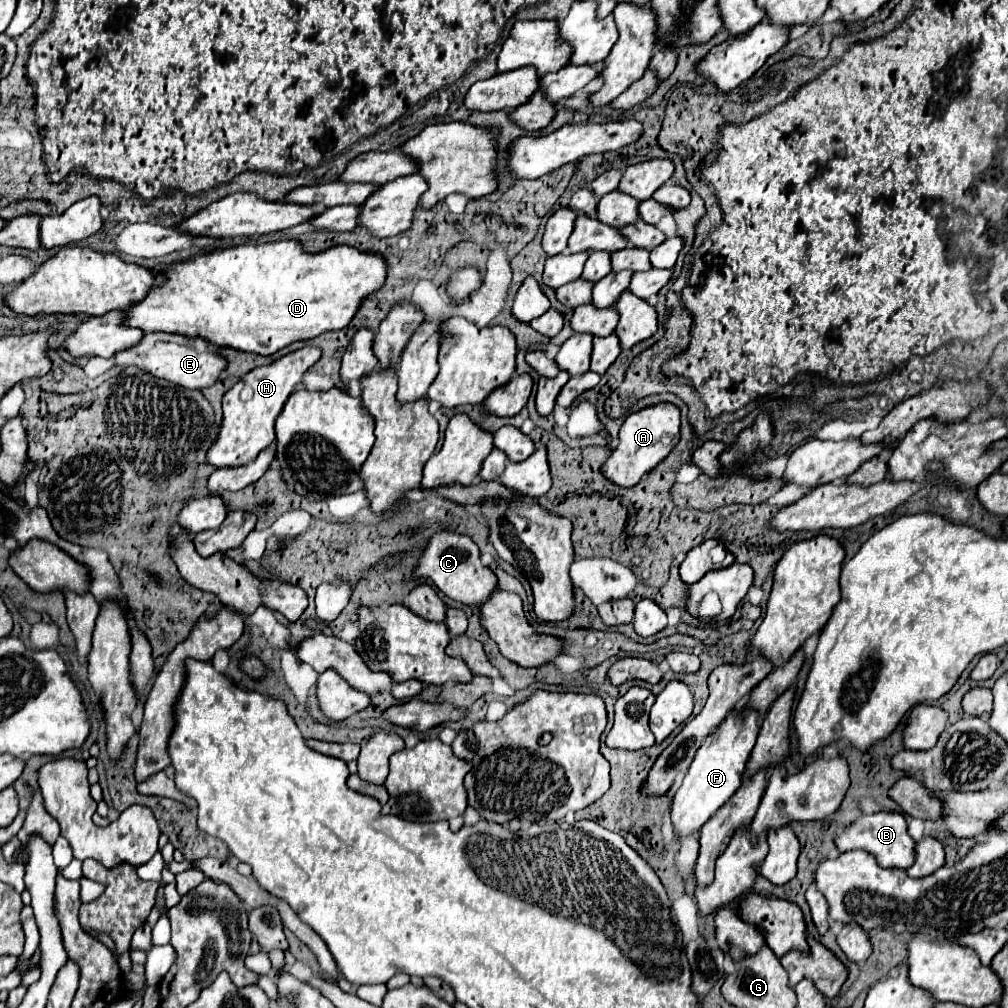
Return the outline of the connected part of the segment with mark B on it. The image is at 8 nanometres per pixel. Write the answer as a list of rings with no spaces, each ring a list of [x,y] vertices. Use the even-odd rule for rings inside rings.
[[[879,811],[873,815],[861,815],[851,827],[847,827],[837,839],[837,849],[851,851],[851,849],[863,849],[871,853],[881,867],[899,867],[907,869],[915,863],[915,841],[907,833],[905,817],[897,811]]]

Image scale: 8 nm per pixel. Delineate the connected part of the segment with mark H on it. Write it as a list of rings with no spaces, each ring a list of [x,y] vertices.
[[[303,347],[283,355],[281,359],[255,367],[241,377],[223,397],[223,423],[215,445],[207,451],[211,467],[239,467],[253,461],[259,451],[275,441],[275,419],[279,417],[287,397],[301,383],[303,373],[321,357],[317,347]]]

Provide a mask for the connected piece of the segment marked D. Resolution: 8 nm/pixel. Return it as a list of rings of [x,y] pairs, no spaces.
[[[297,239],[273,241],[273,243],[263,243],[263,245],[253,245],[253,243],[237,245],[237,247],[229,247],[229,249],[223,249],[223,251],[209,253],[209,255],[199,255],[191,261],[181,261],[181,263],[173,263],[173,265],[159,265],[157,269],[163,269],[167,273],[167,281],[161,287],[153,287],[141,303],[137,303],[137,305],[133,305],[131,309],[125,311],[127,323],[131,327],[139,327],[145,333],[165,331],[165,333],[181,333],[181,335],[187,335],[187,337],[203,337],[217,347],[235,347],[235,349],[251,351],[251,353],[257,353],[257,355],[273,355],[275,351],[291,345],[293,341],[313,339],[313,337],[317,337],[325,331],[343,329],[353,319],[353,315],[357,313],[363,299],[367,299],[371,293],[377,293],[383,287],[383,281],[387,277],[387,261],[383,261],[383,257],[379,257],[379,253],[363,253],[363,251],[359,251],[355,247],[349,247],[349,245],[331,245],[325,251],[309,253],[309,251],[305,251],[305,245]]]

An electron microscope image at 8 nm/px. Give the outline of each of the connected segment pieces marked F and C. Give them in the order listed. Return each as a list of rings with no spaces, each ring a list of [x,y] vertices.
[[[735,711],[727,715],[727,719],[699,747],[681,787],[675,791],[671,799],[669,817],[679,839],[697,833],[715,815],[715,811],[723,807],[723,803],[727,803],[727,799],[739,789],[741,773],[745,769],[745,763],[759,733],[757,719],[759,719],[757,711],[749,713]]]
[[[439,531],[431,537],[429,547],[419,559],[417,575],[433,579],[441,593],[471,607],[483,605],[483,601],[487,601],[487,597],[497,589],[497,575],[479,561],[479,549],[471,541],[471,537],[449,531]]]

